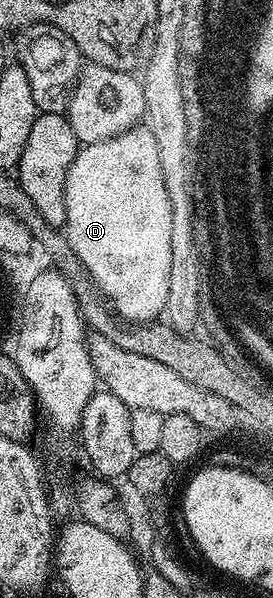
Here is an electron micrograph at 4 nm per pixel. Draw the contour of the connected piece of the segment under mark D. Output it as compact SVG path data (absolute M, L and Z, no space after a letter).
M139 124L114 138L79 149L66 177L64 233L74 257L90 273L102 297L112 303L114 313L123 320L150 324L166 309L172 267L172 216L172 201L161 171L160 148L150 128Z

